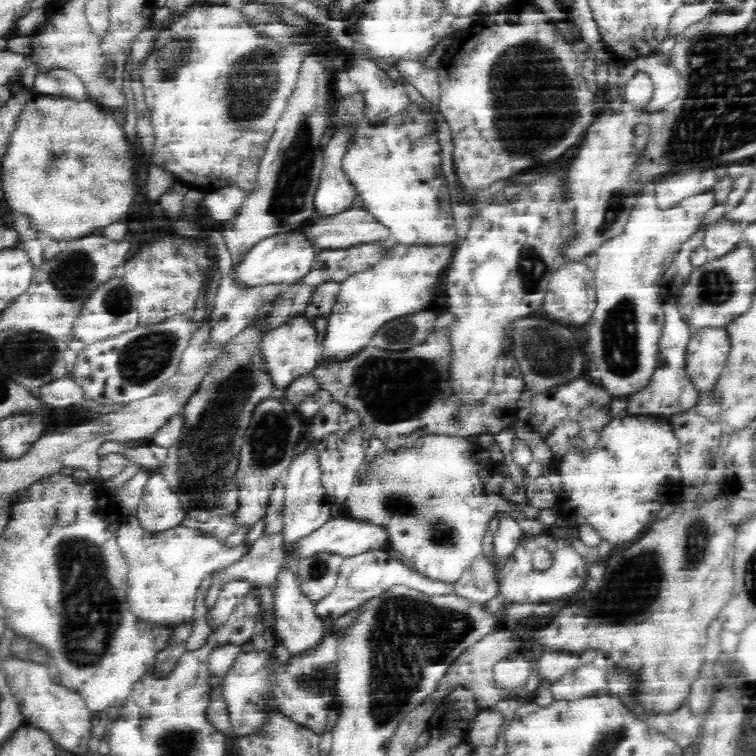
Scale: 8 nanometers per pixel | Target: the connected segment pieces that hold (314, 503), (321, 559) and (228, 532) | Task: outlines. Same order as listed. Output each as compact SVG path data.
M308 449L292 462L285 478L283 531L286 542L298 540L298 538L302 538L302 536L306 536L328 523L332 519L332 506L328 493L321 484L317 457L312 450Z
M318 553L298 562L299 590L311 603L322 600L334 590L338 571L345 558L330 553Z
M248 327L230 340L226 354L211 368L184 406L178 441L168 449L168 457L157 468L157 473L168 482L169 492L178 497L183 513L181 525L198 529L219 541L226 540L239 528L240 488L235 476L240 466L243 436L249 428L254 406L274 390L258 357L256 344L260 339L260 335Z

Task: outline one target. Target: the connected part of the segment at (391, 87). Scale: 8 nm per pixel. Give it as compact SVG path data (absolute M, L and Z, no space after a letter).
M368 58L353 59L352 63L353 68L339 70L334 85L331 87L339 101L350 98L352 95L358 95L363 103L362 119L370 127L379 127L397 114L406 112L406 108L409 108L411 102L408 92L401 83L390 79L378 64Z

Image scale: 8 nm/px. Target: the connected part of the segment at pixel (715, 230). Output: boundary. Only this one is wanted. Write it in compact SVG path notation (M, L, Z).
M718 221L704 230L704 238L702 244L707 249L708 258L722 258L729 252L738 248L742 243L743 234L742 227L736 223L728 221Z

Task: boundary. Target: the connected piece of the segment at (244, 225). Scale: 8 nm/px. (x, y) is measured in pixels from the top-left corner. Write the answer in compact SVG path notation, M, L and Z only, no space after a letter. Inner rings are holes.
M318 26L312 37L308 37L306 58L301 64L295 91L288 100L286 112L278 119L276 132L266 146L266 154L257 172L256 186L248 193L240 212L234 217L233 234L222 234L233 264L238 264L238 260L256 242L282 232L290 233L290 230L300 228L315 218L314 192L318 188L322 170L323 149L320 140L326 132L329 117L326 66L329 65L331 50L335 46L335 42L328 36L330 33L326 31L328 27Z

